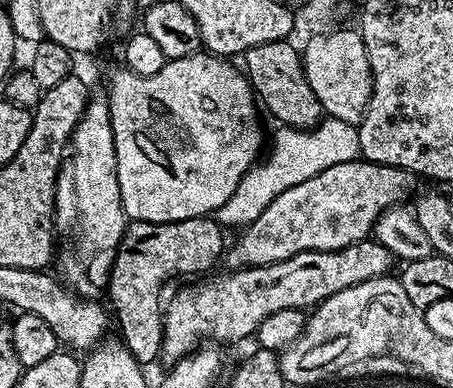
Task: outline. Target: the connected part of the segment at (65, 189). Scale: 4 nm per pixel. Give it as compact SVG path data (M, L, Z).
M93 94L84 106L82 117L70 140L70 150L61 162L56 178L56 206L54 208L54 231L58 236L58 254L55 266L60 266L58 275L77 295L96 297L107 288L108 278L116 260L120 242L124 240L126 216L122 205L122 193L118 189L116 154L114 153L114 131L108 112L108 100L103 94Z

